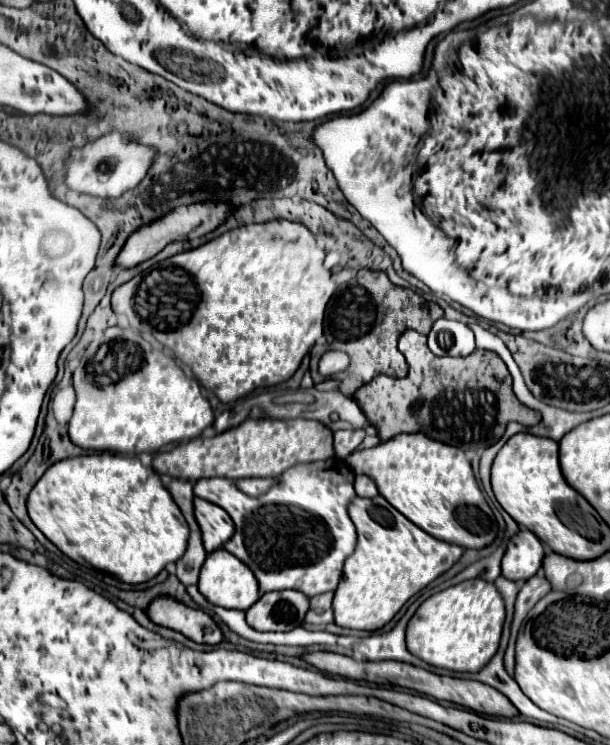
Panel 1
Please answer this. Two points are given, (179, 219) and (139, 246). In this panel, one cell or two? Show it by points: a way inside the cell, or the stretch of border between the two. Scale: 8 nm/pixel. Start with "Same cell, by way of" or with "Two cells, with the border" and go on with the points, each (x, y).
Same cell, by way of (159, 234)

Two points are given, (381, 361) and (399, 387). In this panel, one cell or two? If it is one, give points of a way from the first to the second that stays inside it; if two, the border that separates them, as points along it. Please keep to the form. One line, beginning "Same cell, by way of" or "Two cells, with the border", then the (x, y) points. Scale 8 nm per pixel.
Two cells, with the border (364, 385), (378, 374), (385, 374), (392, 378), (403, 378), (406, 376), (408, 365), (406, 357), (398, 348), (399, 340)

